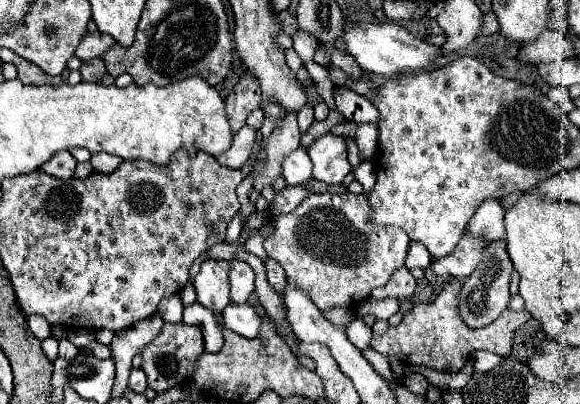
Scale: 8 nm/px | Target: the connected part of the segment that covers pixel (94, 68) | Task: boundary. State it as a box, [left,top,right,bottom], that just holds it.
[80,58,107,82]

